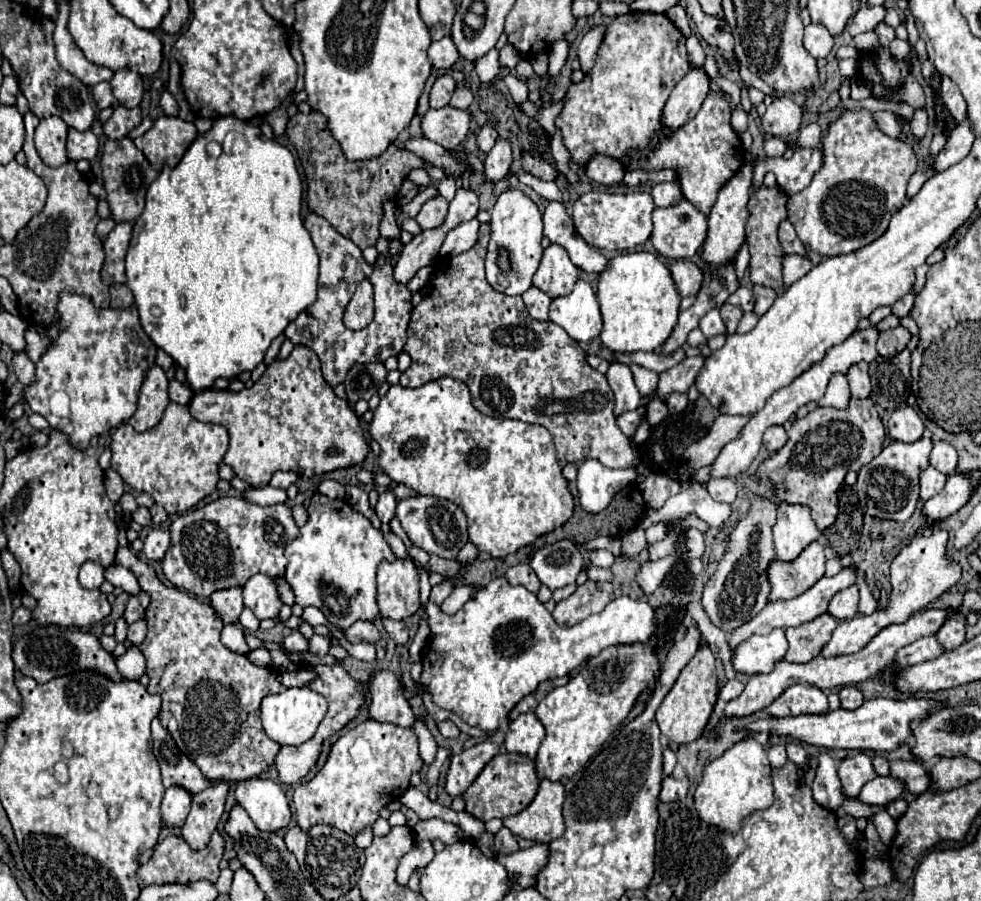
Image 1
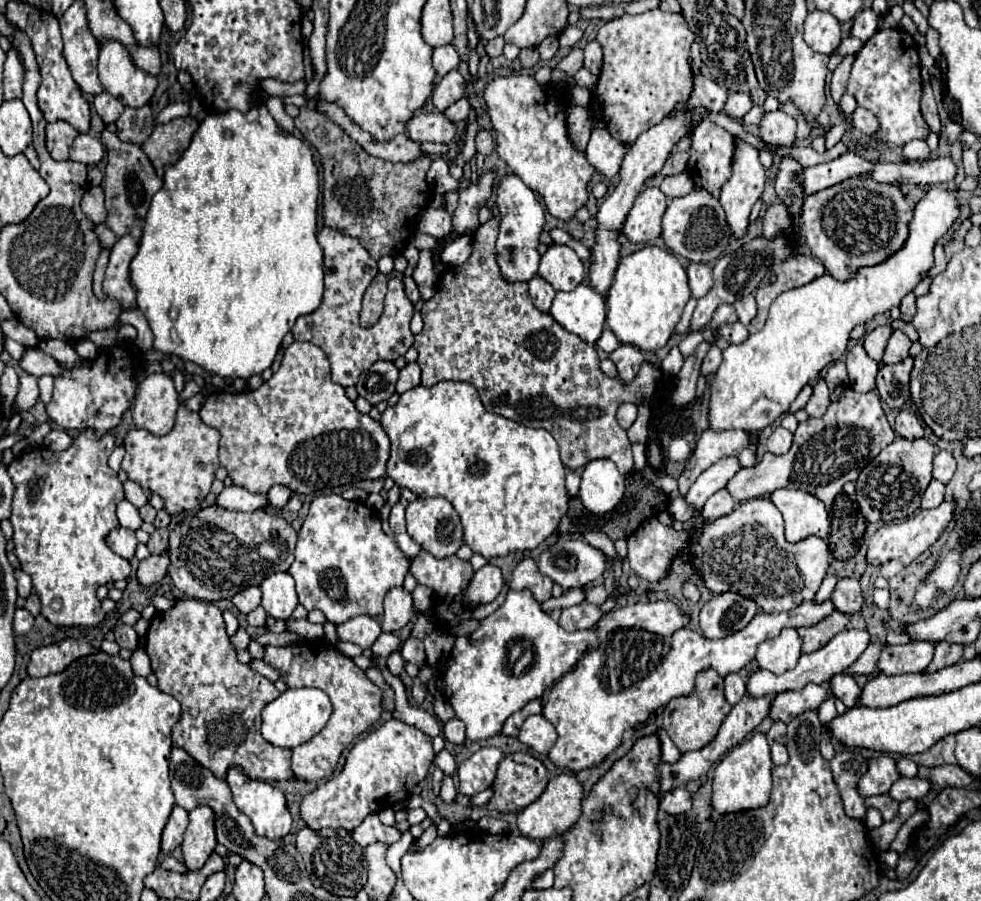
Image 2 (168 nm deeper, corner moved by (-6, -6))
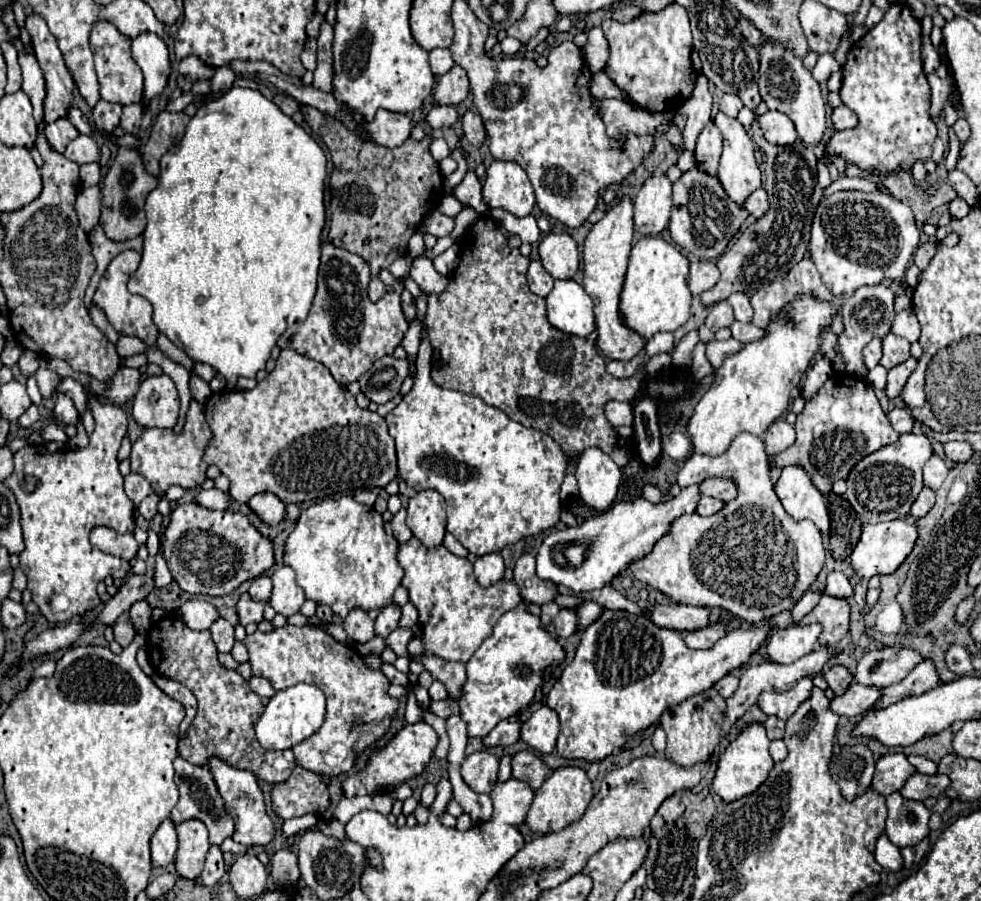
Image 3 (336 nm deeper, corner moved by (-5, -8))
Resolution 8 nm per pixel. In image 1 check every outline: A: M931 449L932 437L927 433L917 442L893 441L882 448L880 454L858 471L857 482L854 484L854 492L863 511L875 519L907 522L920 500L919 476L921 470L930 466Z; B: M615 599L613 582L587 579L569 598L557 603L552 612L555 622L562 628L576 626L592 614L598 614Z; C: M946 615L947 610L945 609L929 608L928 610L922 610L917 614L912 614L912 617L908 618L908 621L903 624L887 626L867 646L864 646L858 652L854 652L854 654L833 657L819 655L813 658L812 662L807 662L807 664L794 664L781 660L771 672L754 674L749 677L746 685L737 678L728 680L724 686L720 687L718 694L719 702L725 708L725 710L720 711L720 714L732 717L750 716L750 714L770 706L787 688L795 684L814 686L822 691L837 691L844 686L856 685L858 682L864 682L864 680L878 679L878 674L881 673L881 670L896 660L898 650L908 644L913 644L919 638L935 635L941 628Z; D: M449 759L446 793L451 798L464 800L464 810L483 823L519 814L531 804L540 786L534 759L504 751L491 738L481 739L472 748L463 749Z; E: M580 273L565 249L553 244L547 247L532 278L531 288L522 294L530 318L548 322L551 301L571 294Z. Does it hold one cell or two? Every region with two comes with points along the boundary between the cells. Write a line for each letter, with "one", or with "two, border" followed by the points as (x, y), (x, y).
A: one
B: one
C: two, border (745, 685), (737, 697), (723, 704)
D: two, border (501, 748), (460, 794), (460, 797)
E: two, border (531, 285), (544, 291), (552, 299)

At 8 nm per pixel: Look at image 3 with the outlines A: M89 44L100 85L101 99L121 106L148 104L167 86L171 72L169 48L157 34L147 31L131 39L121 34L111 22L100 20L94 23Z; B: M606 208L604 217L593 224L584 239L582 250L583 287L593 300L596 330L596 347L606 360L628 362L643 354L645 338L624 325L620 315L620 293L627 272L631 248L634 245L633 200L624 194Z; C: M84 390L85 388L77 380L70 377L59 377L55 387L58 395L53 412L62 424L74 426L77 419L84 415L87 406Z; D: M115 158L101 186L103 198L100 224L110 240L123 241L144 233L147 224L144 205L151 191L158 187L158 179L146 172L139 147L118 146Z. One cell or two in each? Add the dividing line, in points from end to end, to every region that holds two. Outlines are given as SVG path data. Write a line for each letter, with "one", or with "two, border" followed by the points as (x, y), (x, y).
A: two, border (132, 39), (130, 42), (131, 58), (141, 70), (143, 76), (143, 102)
B: one
C: two, border (58, 393), (65, 393), (71, 399), (80, 415)
D: one

